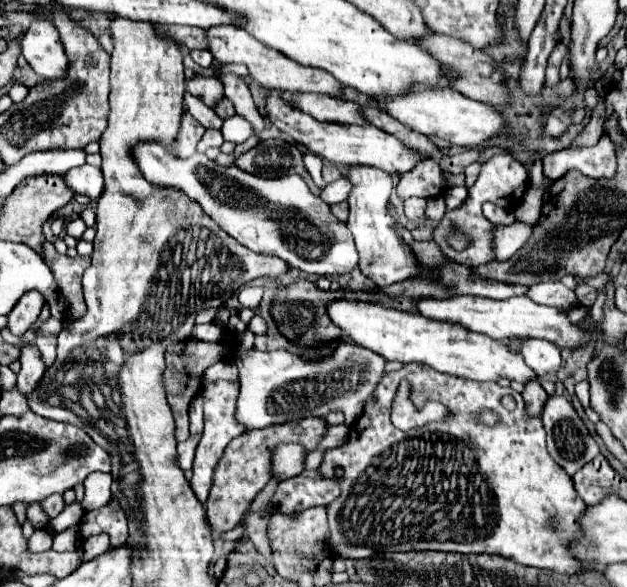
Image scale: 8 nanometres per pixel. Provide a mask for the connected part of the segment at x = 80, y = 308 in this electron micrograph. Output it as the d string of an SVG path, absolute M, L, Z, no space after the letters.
M44 241L42 253L44 253L44 261L48 263L48 267L58 283L58 289L64 297L66 319L68 321L80 319L86 313L86 303L82 297L80 279L82 279L82 273L90 267L92 259L82 257L82 255L76 255L76 257L60 255L60 253L56 253L54 244L50 241Z

